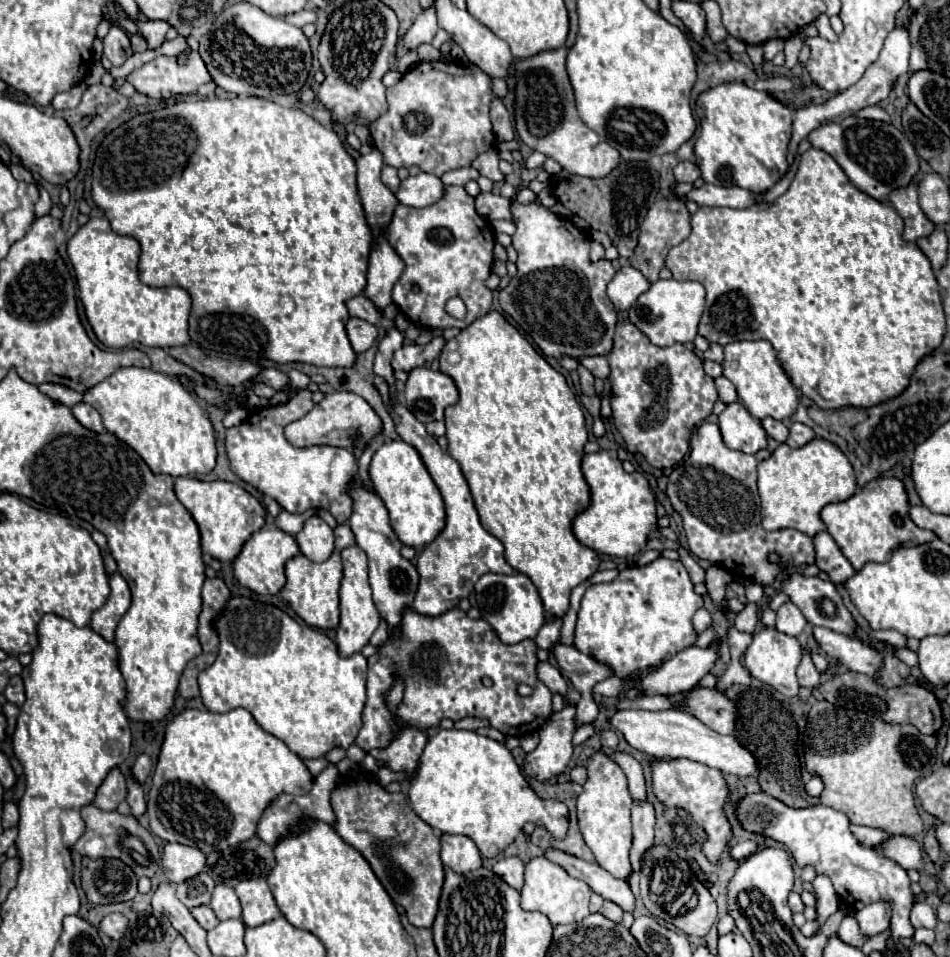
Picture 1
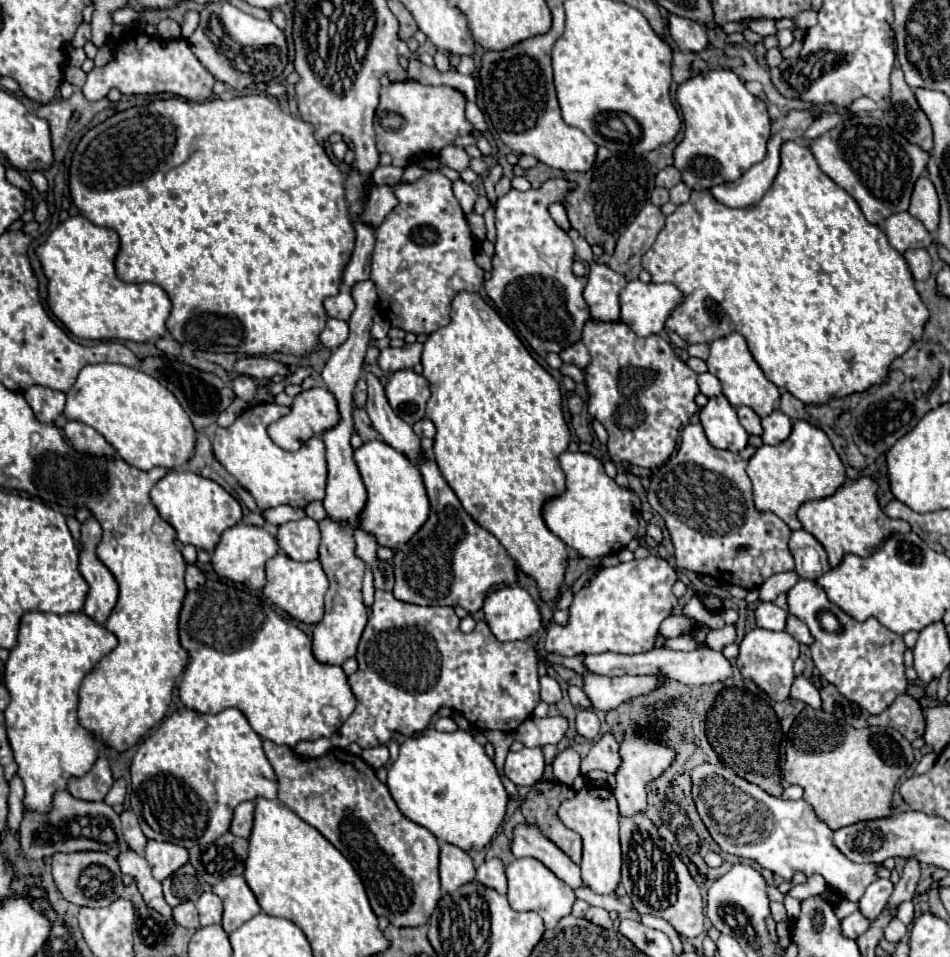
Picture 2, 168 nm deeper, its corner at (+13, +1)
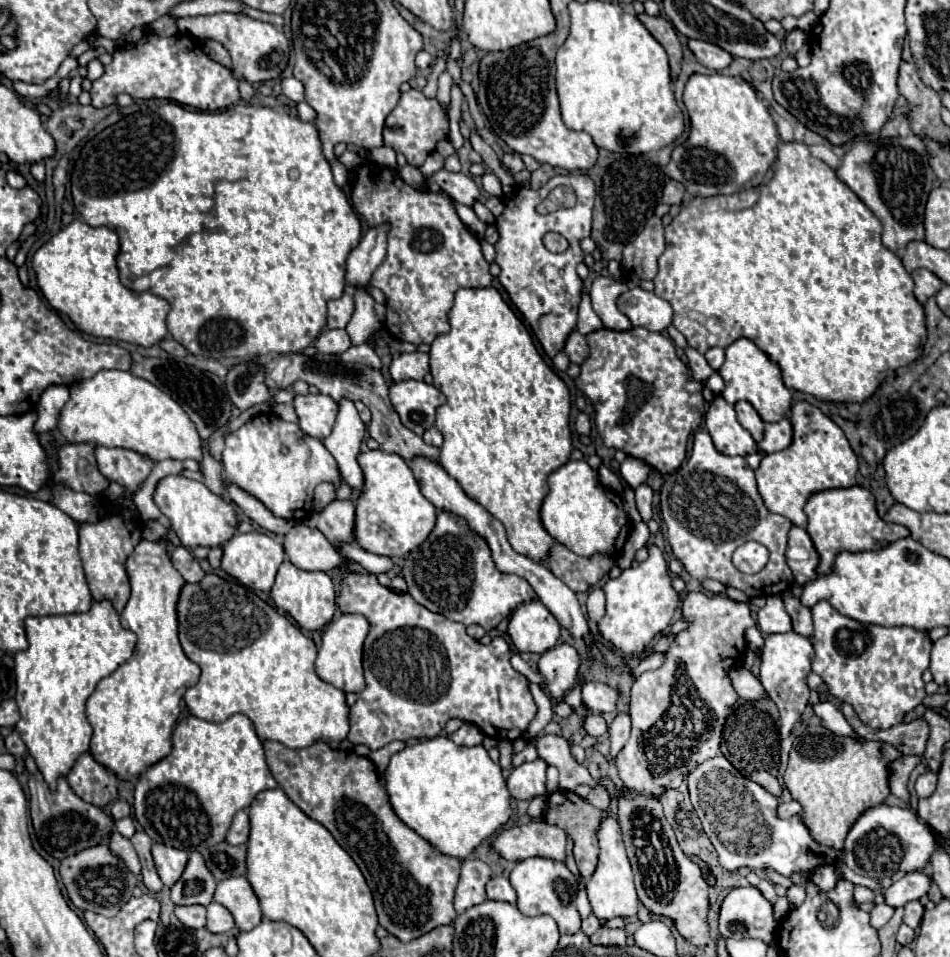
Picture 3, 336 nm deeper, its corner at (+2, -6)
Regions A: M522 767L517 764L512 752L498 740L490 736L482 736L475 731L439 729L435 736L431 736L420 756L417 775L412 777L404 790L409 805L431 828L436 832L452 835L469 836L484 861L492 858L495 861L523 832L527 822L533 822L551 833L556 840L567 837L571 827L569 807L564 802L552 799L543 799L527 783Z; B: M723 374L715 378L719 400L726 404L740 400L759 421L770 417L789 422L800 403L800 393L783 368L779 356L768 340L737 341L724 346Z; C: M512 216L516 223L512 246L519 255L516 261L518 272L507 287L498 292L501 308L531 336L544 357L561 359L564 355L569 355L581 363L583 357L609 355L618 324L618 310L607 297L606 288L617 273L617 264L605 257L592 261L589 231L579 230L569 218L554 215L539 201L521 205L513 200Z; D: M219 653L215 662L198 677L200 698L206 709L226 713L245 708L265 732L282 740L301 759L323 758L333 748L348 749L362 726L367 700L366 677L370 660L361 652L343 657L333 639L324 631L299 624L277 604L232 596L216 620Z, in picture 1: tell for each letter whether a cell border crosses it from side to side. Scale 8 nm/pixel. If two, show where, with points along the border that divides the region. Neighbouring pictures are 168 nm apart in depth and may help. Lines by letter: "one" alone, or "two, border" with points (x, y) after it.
A: one
B: two, border (721, 375), (724, 375), (731, 382), (739, 399)
C: one
D: one

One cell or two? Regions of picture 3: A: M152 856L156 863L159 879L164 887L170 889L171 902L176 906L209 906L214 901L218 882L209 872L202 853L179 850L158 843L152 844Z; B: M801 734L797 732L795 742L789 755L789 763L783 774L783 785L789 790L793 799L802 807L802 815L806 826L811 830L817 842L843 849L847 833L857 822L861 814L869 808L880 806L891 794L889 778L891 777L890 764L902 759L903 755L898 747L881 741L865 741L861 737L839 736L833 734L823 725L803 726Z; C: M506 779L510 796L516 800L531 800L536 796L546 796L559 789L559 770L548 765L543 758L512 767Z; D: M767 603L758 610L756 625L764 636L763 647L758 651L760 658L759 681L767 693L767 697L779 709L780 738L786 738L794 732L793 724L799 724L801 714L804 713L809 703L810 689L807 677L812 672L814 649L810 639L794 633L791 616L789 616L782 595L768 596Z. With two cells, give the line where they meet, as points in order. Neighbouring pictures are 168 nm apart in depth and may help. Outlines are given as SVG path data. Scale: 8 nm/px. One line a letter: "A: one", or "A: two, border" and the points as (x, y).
A: two, border (189, 853), (182, 873), (170, 889)
B: one
C: two, border (548, 765), (545, 770), (547, 794)
D: two, border (792, 631), (777, 633), (763, 635)

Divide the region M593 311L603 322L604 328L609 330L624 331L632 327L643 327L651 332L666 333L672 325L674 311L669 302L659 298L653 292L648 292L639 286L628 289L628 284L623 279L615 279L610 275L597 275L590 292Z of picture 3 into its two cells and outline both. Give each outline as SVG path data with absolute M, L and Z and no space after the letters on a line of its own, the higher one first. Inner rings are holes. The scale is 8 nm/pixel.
M597 275L590 288L593 311L609 330L631 330L631 321L617 307L621 294L628 289L623 279L615 279L610 275Z
M639 286L627 289L617 301L619 310L629 318L632 327L643 327L651 332L666 333L672 325L674 311L669 302Z

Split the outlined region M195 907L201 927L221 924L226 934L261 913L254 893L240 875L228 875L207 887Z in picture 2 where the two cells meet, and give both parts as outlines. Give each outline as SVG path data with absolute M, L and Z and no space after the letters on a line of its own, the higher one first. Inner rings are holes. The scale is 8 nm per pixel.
M228 875L207 888L222 901L221 927L224 928L226 934L233 933L246 921L250 921L252 917L261 913L260 905L243 876Z
M205 889L200 895L195 907L199 916L200 926L221 924L223 917L223 904L220 897L214 895L213 891Z

